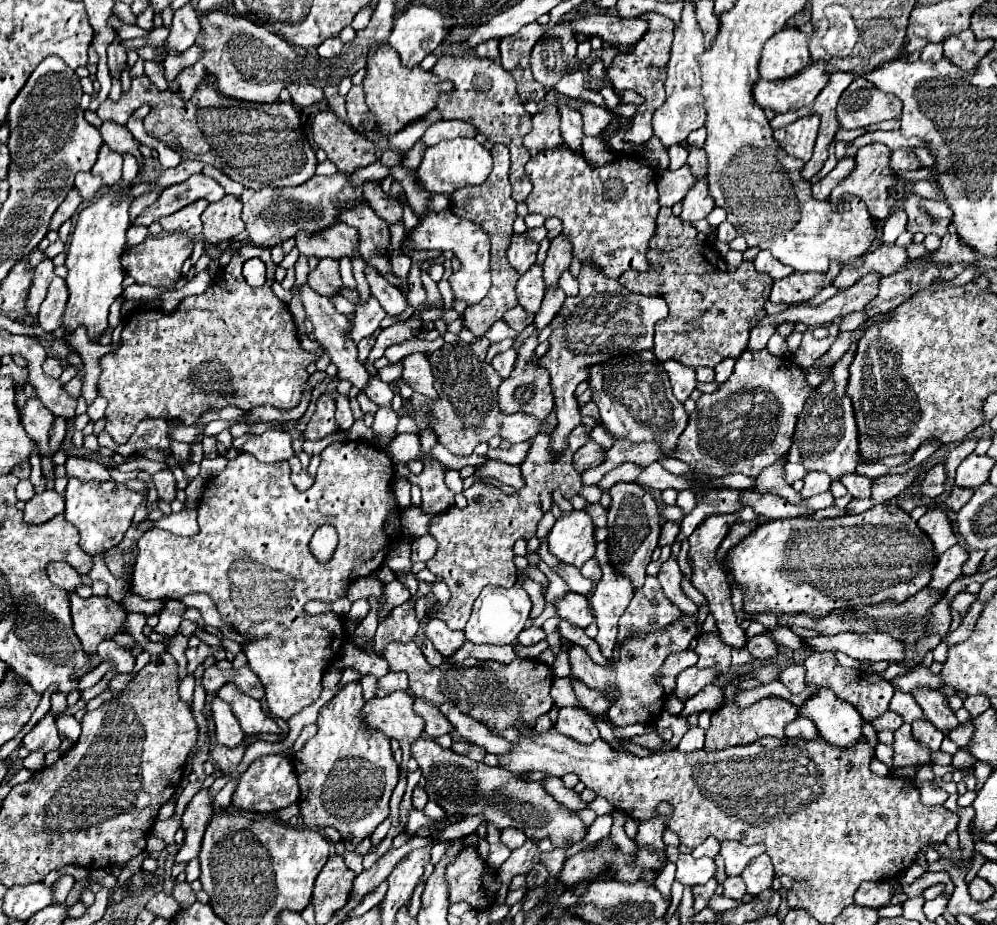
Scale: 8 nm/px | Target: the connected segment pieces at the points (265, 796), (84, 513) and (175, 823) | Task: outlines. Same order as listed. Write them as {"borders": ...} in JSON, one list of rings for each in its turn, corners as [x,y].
{"borders":[[[[278,754],[278,756],[260,756],[256,758],[250,768],[240,776],[236,790],[232,794],[232,806],[240,812],[254,812],[254,814],[270,814],[280,808],[294,804],[300,796],[298,780],[294,776],[292,760]]],[[[76,478],[68,480],[68,488],[64,492],[66,500],[66,520],[76,526],[80,534],[80,546],[90,556],[104,554],[106,550],[118,546],[118,542],[124,538],[126,530],[130,528],[130,522],[134,518],[136,508],[142,504],[142,494],[136,494],[128,490],[124,484],[118,484],[114,480],[110,482],[86,482],[82,484]]],[[[168,818],[168,820],[164,820],[164,822],[156,822],[154,824],[154,828],[152,828],[152,834],[154,836],[162,836],[166,842],[168,842],[168,852],[170,852],[170,848],[172,848],[172,844],[174,844],[174,834],[176,834],[176,830],[180,828],[180,824],[182,824],[182,820],[180,818]]]]}

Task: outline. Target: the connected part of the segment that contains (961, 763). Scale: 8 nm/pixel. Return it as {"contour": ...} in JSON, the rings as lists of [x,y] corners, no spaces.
{"contour":[[[960,749],[954,756],[952,764],[953,766],[960,768],[965,766],[974,766],[977,760],[969,752]]]}

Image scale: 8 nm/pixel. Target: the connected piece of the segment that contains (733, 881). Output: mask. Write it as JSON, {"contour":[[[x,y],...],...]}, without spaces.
{"contour":[[[740,876],[726,878],[726,882],[722,886],[724,886],[724,896],[732,898],[732,900],[740,900],[746,894],[746,886],[744,886],[744,880]]]}

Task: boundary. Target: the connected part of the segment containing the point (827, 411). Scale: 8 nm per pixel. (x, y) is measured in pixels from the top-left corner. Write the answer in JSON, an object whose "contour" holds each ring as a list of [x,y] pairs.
{"contour":[[[856,342],[850,344],[846,354],[834,364],[832,372],[824,378],[824,382],[806,398],[804,410],[798,416],[796,432],[794,432],[794,444],[790,446],[788,460],[800,462],[808,470],[822,470],[828,472],[832,480],[838,480],[842,474],[854,472],[858,466],[860,454],[858,454],[858,426],[854,420],[854,406],[850,396],[846,396],[846,384],[850,378],[850,364],[854,360]]]}

